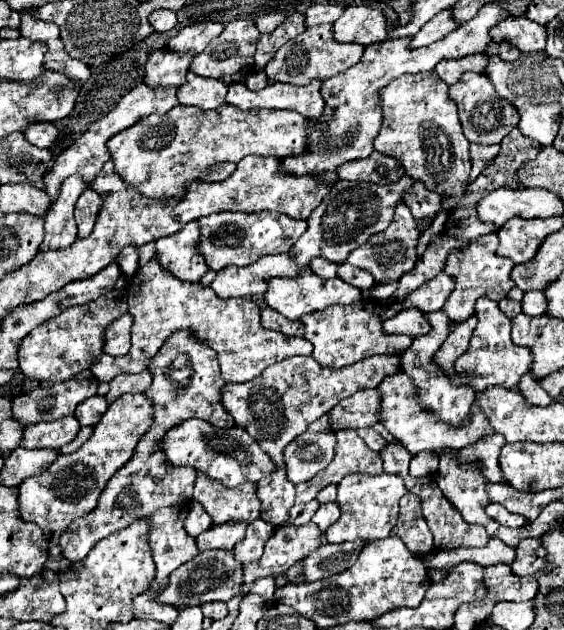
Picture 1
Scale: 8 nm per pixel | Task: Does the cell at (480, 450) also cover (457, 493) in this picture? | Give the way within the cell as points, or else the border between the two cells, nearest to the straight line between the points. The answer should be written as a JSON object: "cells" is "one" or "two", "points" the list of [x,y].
{"cells":"two","points":[[451,450],[453,459],[458,464],[473,465],[473,463],[477,463],[487,483]]}

